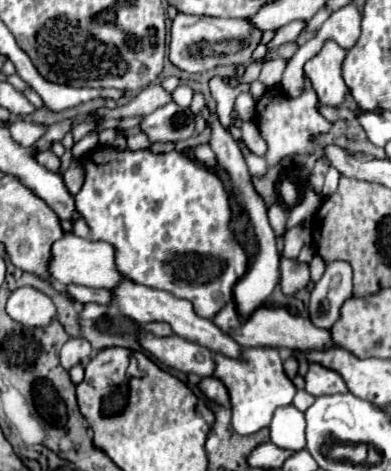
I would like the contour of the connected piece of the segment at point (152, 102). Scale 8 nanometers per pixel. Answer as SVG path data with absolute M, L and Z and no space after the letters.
M153 83L149 87L145 87L141 93L137 93L127 105L117 107L117 109L99 109L97 113L103 119L111 119L111 117L133 117L133 115L147 115L153 113L157 107L167 105L171 99L171 93L165 91L165 87L161 83Z

